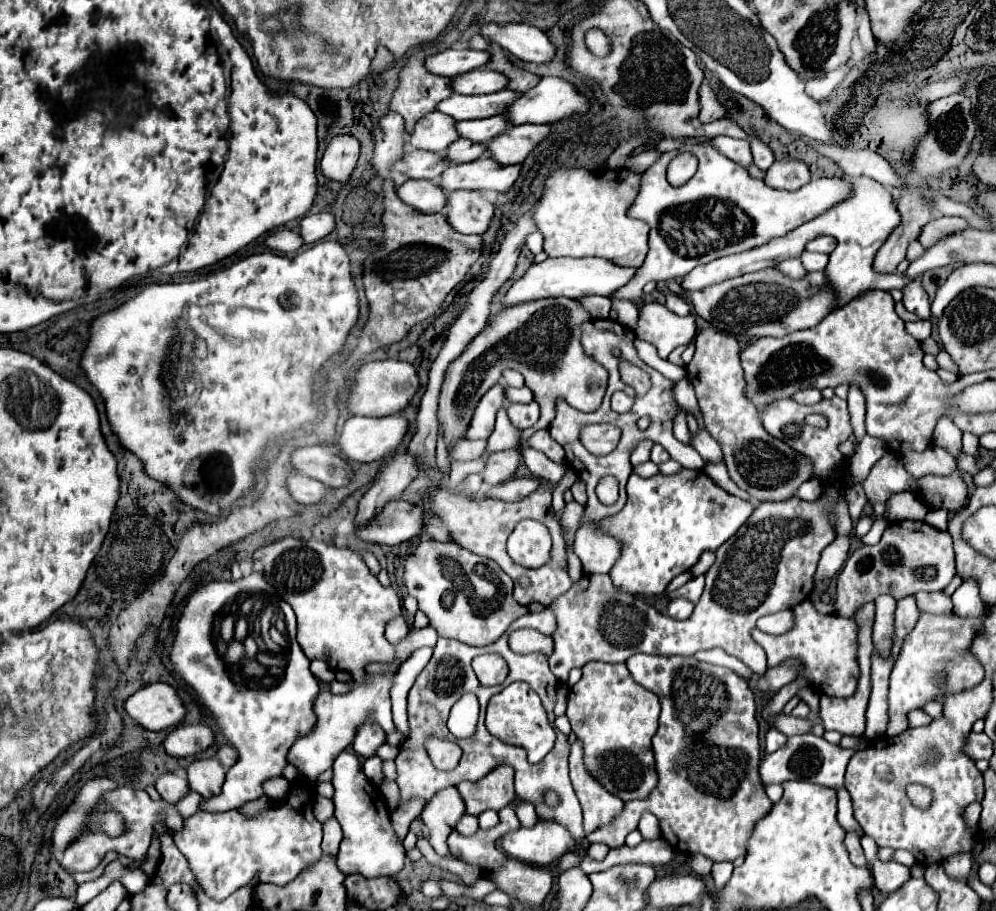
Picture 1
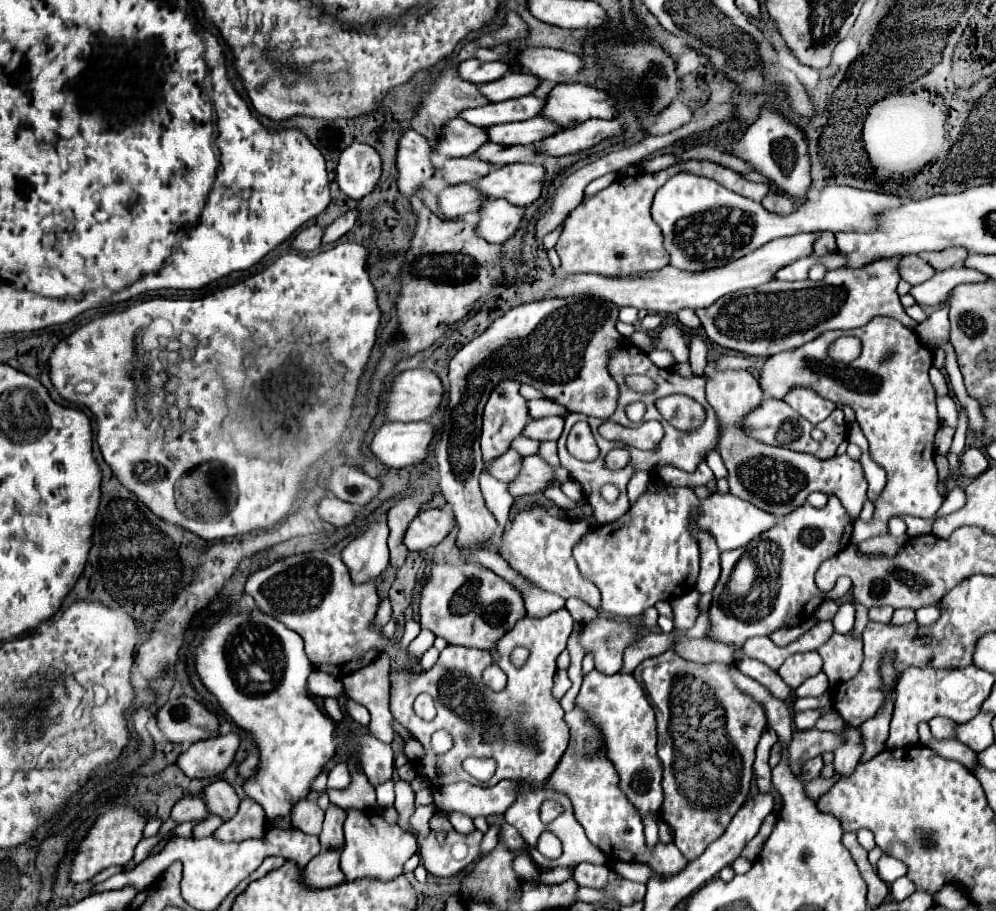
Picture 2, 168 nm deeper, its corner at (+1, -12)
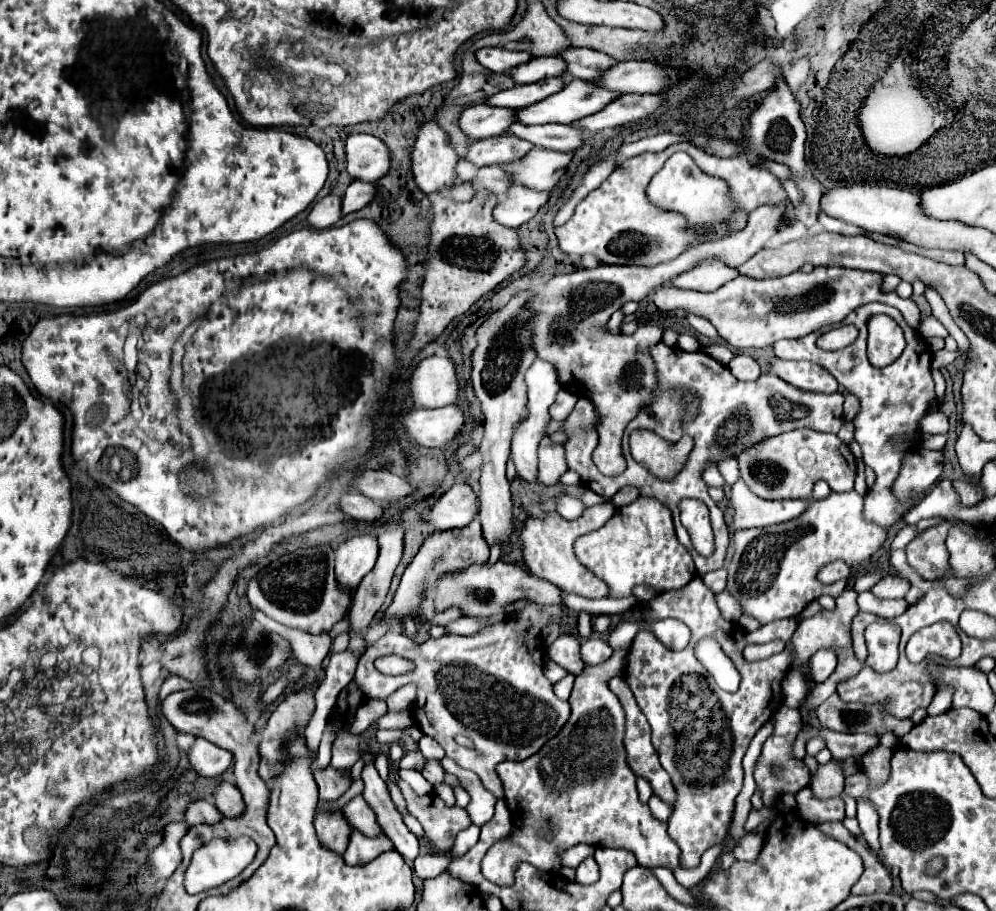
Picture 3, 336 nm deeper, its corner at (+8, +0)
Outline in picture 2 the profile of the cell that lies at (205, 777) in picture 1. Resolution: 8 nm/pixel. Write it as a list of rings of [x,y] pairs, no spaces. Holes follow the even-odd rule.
[[[218,779],[214,783],[210,783],[206,789],[204,789],[204,799],[206,799],[206,805],[208,805],[208,811],[212,815],[218,815],[222,817],[224,821],[232,819],[238,811],[238,805],[240,805],[240,797],[236,793],[236,789]]]

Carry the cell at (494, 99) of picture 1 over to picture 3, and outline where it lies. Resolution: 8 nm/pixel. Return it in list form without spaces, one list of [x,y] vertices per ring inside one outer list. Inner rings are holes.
[[[549,77],[549,79],[541,79],[537,83],[531,83],[531,85],[515,85],[511,89],[499,91],[497,95],[491,95],[489,99],[485,99],[485,103],[497,105],[497,107],[519,109],[519,107],[529,107],[561,89],[563,89],[563,81],[557,77]],[[495,101],[499,101],[499,103],[495,103]]]

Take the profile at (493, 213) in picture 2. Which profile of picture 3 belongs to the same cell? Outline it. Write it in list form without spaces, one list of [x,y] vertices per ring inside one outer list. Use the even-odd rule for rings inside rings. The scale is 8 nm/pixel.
[[[511,185],[507,191],[507,197],[499,201],[499,205],[493,209],[493,219],[505,227],[519,227],[525,221],[529,221],[541,205],[545,205],[549,199],[549,193],[545,191],[533,191],[525,189],[521,185]]]

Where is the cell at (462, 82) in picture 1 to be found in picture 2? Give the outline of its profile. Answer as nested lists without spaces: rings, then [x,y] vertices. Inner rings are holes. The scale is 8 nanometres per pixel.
[[[516,71],[516,73],[508,73],[506,77],[502,77],[498,81],[484,83],[480,87],[480,91],[482,91],[484,97],[488,97],[492,103],[496,103],[496,101],[506,101],[506,99],[532,95],[538,85],[540,85],[540,79],[536,75]]]

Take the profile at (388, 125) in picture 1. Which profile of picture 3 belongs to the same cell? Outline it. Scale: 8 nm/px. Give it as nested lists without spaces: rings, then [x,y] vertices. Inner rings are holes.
[[[433,121],[421,123],[421,127],[417,129],[417,137],[415,137],[415,143],[411,147],[409,157],[411,157],[413,179],[415,179],[417,187],[421,187],[423,193],[433,193],[433,191],[439,191],[443,187],[453,187],[453,183],[455,183],[453,167],[457,163],[457,153],[449,147],[445,131],[439,129]]]

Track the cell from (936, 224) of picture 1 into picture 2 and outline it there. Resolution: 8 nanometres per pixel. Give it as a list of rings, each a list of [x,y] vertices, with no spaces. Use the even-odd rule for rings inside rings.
[[[962,247],[956,249],[944,249],[944,251],[934,251],[934,253],[920,253],[920,257],[930,263],[936,271],[944,271],[950,269],[954,265],[962,265],[968,257],[968,251]]]

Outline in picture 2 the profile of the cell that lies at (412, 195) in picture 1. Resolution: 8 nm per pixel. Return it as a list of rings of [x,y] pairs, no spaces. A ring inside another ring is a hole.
[[[460,183],[460,185],[450,185],[444,191],[438,193],[440,197],[440,209],[448,219],[458,219],[464,217],[466,213],[476,213],[488,201],[484,193],[480,193],[474,185]]]

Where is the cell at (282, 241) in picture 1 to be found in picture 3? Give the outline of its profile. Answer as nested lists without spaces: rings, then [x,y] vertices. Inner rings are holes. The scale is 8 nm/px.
[[[327,195],[323,199],[319,199],[311,213],[307,215],[307,223],[313,229],[327,229],[331,225],[335,225],[341,219],[341,199],[335,195]]]

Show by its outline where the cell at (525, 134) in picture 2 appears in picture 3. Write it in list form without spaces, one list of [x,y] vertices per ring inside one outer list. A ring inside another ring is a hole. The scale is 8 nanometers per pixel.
[[[575,79],[555,95],[549,95],[547,99],[535,105],[515,109],[513,117],[517,123],[523,123],[523,125],[573,123],[581,117],[587,117],[599,111],[601,107],[605,107],[617,97],[619,97],[617,93],[611,93],[611,91],[593,87],[587,81]]]

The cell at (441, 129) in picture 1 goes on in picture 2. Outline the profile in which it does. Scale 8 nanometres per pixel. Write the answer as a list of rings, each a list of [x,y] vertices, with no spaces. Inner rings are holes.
[[[456,117],[450,123],[446,123],[446,127],[442,129],[436,153],[448,157],[466,157],[466,155],[474,155],[488,141],[490,139],[486,127],[476,127]]]

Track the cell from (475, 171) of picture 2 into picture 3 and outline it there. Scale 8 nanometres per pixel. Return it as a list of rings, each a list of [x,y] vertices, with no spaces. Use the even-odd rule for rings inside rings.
[[[499,135],[499,137],[489,137],[489,139],[479,139],[469,143],[463,159],[473,163],[475,167],[503,165],[521,159],[533,147],[535,145],[531,145],[529,141],[509,137],[509,135]]]

